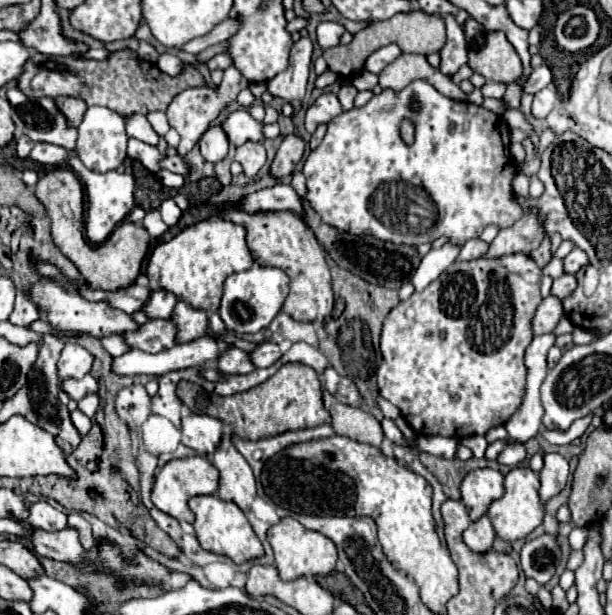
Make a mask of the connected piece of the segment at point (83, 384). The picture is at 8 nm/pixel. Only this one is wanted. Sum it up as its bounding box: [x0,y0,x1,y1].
[62,375,94,401]

